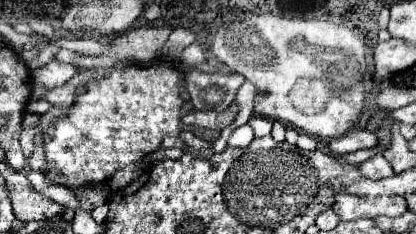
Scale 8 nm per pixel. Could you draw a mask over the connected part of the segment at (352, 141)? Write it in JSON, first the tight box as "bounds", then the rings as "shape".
{"bounds":[327,130,377,156],"shape":[[[349,130],[347,134],[331,140],[327,144],[329,152],[333,156],[343,156],[343,154],[351,154],[357,150],[365,150],[365,148],[373,148],[377,144],[377,136],[373,132],[367,130]]]}

